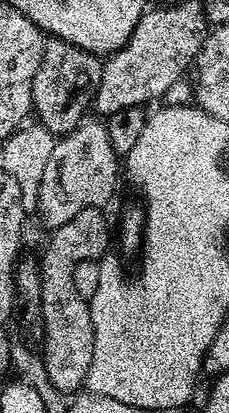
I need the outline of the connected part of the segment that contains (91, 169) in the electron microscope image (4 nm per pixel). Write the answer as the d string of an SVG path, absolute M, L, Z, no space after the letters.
M86 120L56 142L35 196L37 213L46 230L57 229L67 223L67 219L75 219L75 215L84 209L105 207L117 189L119 155L115 147L111 147L108 128L97 121Z

